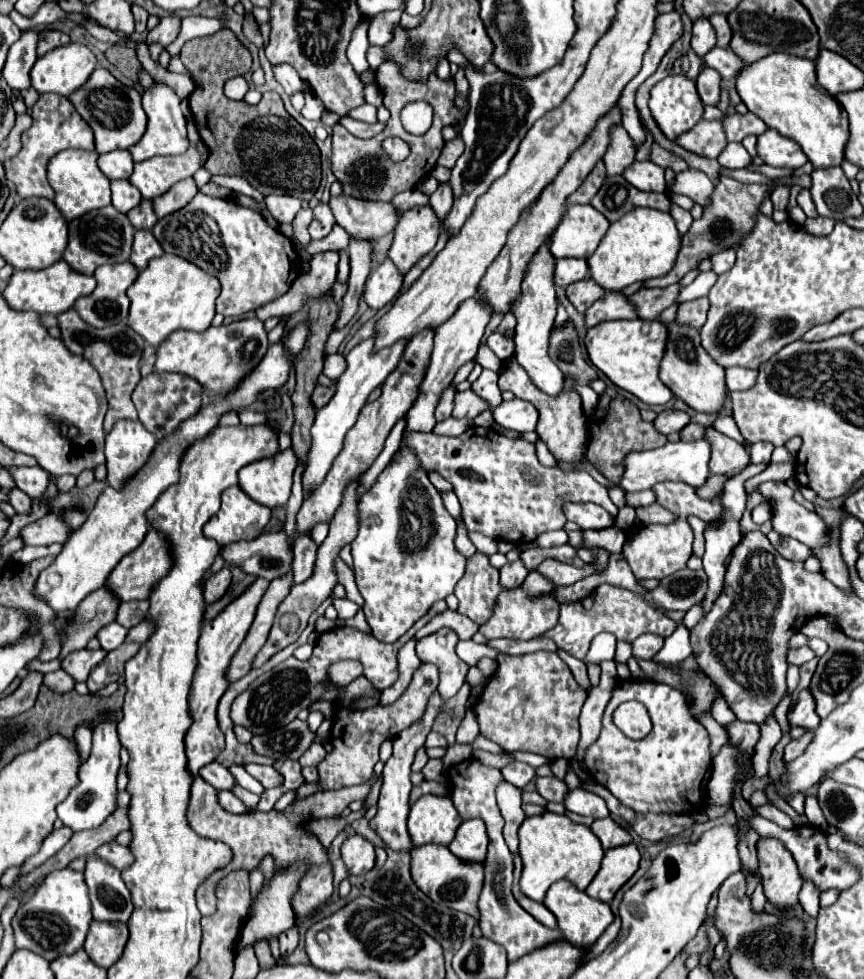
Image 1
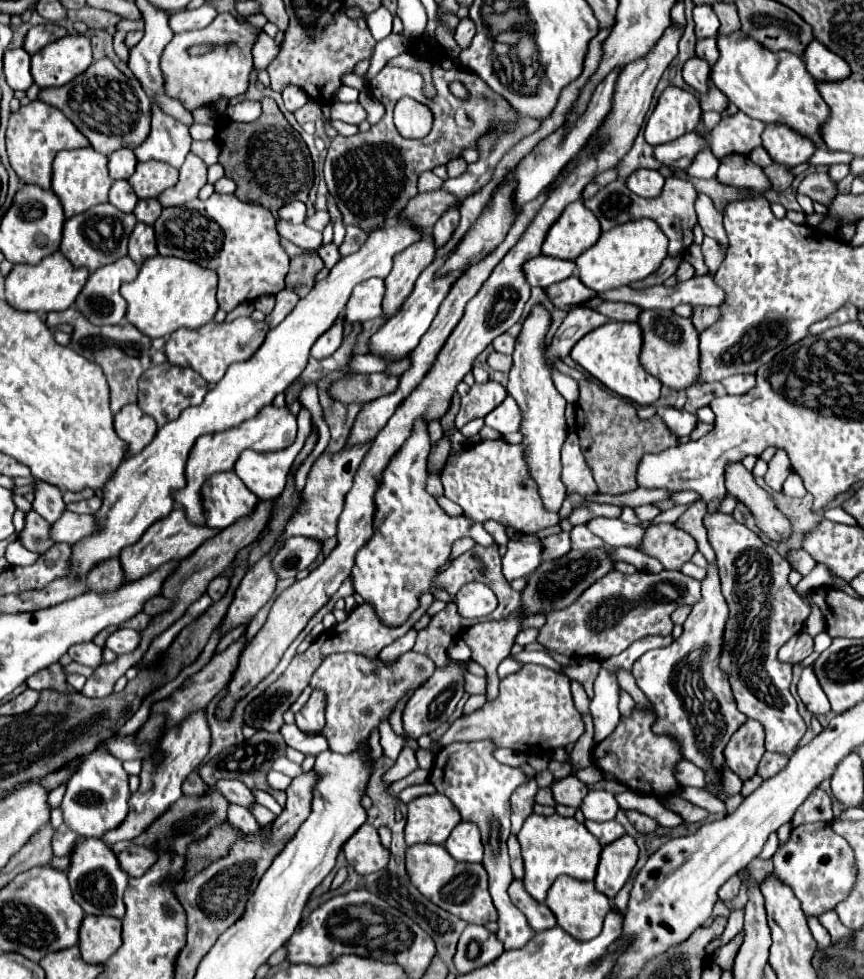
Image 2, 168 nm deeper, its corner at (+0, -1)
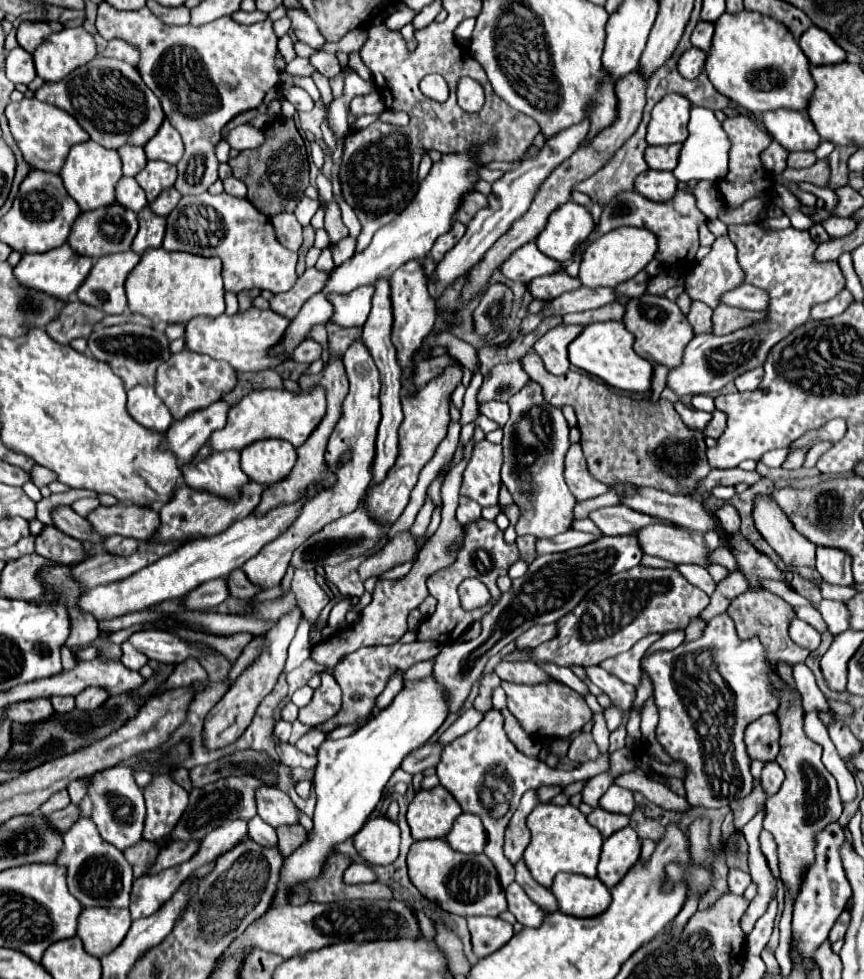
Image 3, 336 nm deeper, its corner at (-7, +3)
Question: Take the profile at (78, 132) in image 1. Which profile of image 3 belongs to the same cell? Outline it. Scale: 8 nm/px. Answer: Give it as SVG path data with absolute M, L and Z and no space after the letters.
M23 99L19 103L9 103L5 109L5 115L9 119L9 127L13 133L13 139L17 147L23 153L23 159L29 163L29 167L47 171L47 173L59 173L69 149L75 143L89 141L89 135L81 129L81 125L63 109L43 103L39 99Z

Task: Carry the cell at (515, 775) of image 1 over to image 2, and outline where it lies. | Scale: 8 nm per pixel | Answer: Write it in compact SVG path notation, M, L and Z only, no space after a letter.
M530 779L528 783L524 783L522 787L518 787L512 793L512 835L516 835L524 823L524 819L532 813L534 807L534 795L538 791L538 785L534 779Z

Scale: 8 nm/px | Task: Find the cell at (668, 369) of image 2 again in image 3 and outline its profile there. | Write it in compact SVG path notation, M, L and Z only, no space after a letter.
M645 293L643 297L631 299L629 303L625 303L627 311L623 317L623 323L629 331L633 331L635 335L635 353L647 361L651 361L653 365L665 365L669 369L675 369L681 365L683 361L683 351L687 347L687 343L695 337L691 323L687 321L687 317L681 313L681 309L677 307L677 303L669 301L667 297L657 297L651 293Z

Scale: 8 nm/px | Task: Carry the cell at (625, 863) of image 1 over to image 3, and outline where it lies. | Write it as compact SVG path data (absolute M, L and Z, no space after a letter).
M627 827L619 829L619 833L613 833L605 839L601 861L599 861L599 879L611 889L615 887L623 875L639 861L641 843L637 833Z

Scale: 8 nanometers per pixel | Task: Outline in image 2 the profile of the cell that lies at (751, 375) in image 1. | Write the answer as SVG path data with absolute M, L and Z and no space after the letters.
M732 375L722 381L728 395L744 395L754 387L754 383L756 383L754 375Z

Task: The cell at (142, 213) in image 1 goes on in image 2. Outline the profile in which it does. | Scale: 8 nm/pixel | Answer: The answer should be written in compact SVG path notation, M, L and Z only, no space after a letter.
M142 199L142 201L138 201L138 205L134 209L136 219L146 225L154 225L154 221L160 217L160 213L162 213L162 205L158 199Z

